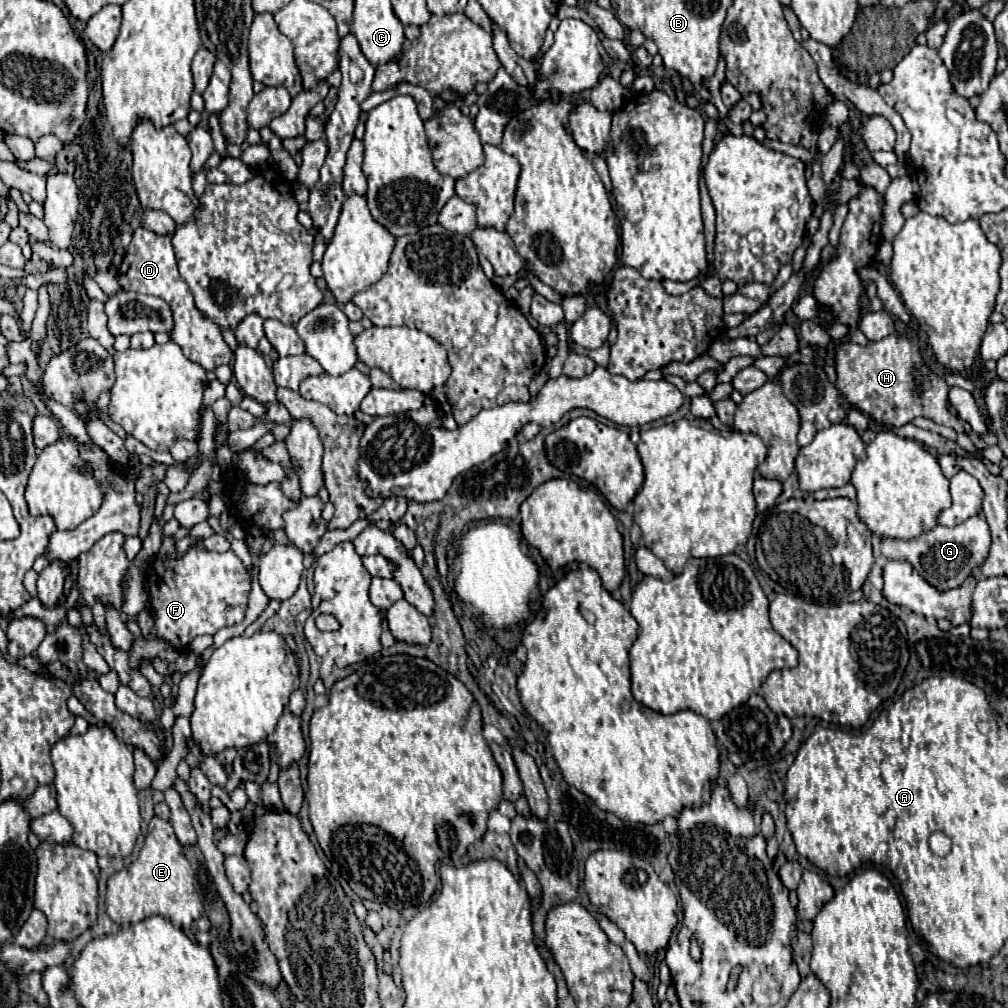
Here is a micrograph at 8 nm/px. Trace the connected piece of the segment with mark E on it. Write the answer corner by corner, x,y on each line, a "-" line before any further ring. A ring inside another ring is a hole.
159,817
151,819
139,859
123,871
117,871
107,881
105,905
107,915
115,923
139,923
151,915
165,915
175,925
191,927
203,915
203,903
195,887
195,875
169,821

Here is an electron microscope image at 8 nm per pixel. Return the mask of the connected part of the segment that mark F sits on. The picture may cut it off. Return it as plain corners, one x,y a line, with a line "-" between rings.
165,539
159,553
165,553
167,561
155,559
147,581
157,635
161,639
171,643
179,653
185,653
193,637
205,633
215,635
221,627
243,621
253,571
247,569
231,549
229,553
207,553
203,549
189,547
185,557
177,559
175,541

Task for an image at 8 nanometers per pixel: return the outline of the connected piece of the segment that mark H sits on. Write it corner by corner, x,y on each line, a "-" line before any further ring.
897,333
881,339
869,341
865,347
845,341
839,343
835,349
835,371
837,371
837,389
847,397
851,407
867,413
881,425
901,427
911,423
915,417
929,417
939,425
953,427
957,433
963,433
963,425
957,417
953,417
947,409
947,383
937,377
927,367
927,391
919,395
915,391
913,381
913,367
921,363
919,347

